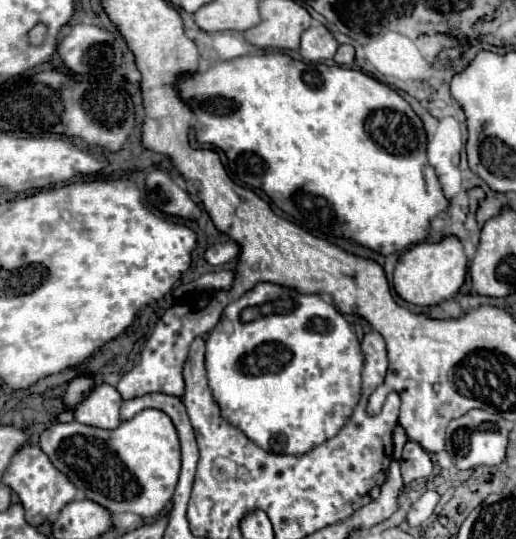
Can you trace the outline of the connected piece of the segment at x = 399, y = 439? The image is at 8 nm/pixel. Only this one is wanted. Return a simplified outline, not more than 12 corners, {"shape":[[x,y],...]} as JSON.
{"shape":[[402,426],[394,430],[394,458],[400,460],[402,448],[408,442]]}

